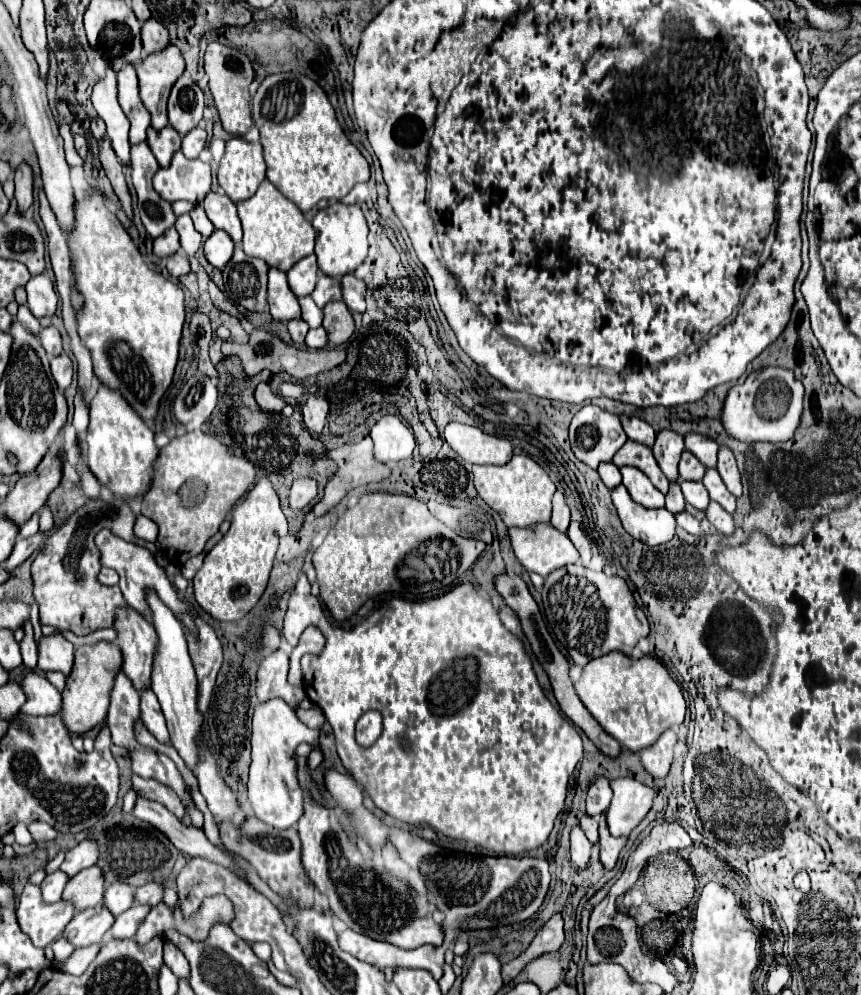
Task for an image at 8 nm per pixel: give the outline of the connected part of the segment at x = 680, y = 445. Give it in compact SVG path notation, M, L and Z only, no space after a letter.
M660 430L652 450L666 478L670 482L678 480L678 462L680 462L680 454L684 452L684 436L674 430Z

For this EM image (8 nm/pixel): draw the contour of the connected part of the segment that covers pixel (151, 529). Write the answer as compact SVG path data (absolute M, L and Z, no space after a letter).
M136 516L136 524L134 524L134 534L142 540L148 540L148 542L156 542L156 534L158 534L158 528L152 520L148 520L146 516Z

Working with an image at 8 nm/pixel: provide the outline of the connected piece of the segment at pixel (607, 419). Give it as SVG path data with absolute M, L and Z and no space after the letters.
M584 406L578 410L570 424L570 444L578 460L590 468L600 462L610 462L616 450L628 440L616 414L598 406Z

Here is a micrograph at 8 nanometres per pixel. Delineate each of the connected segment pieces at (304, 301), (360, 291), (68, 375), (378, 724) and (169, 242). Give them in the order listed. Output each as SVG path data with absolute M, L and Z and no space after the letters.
M304 296L298 302L300 302L300 308L302 308L302 318L308 322L308 326L310 328L322 326L322 310L316 306L312 296Z
M346 274L342 278L342 294L344 302L352 312L364 312L366 310L366 284L358 280L354 274Z
M60 354L50 360L50 368L52 368L52 376L54 376L58 388L66 390L72 382L72 376L74 376L74 366L72 366L70 358L66 354Z
M367 712L356 724L356 742L362 748L370 748L382 732L382 716L378 712Z
M170 228L168 232L164 232L160 238L154 240L154 254L158 258L170 258L180 250L180 242L178 242L178 232L176 228Z

